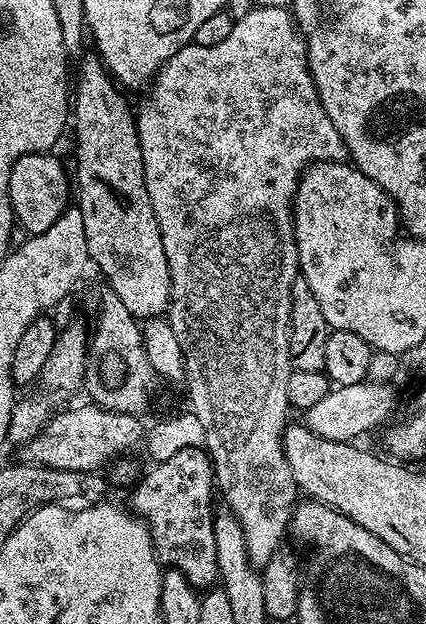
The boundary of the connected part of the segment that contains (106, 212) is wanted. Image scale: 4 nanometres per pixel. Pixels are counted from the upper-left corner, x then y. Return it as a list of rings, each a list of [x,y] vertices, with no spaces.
[[[86,55],[77,62],[77,65],[78,89],[76,85],[72,93],[74,169],[78,172],[76,208],[84,219],[88,255],[93,268],[98,268],[106,276],[106,281],[110,284],[109,292],[114,293],[116,299],[124,303],[124,307],[128,307],[131,315],[139,319],[161,317],[167,312],[170,304],[170,264],[164,251],[156,215],[152,211],[152,199],[148,199],[136,117],[132,109],[126,106],[119,86],[103,65],[101,57]]]

